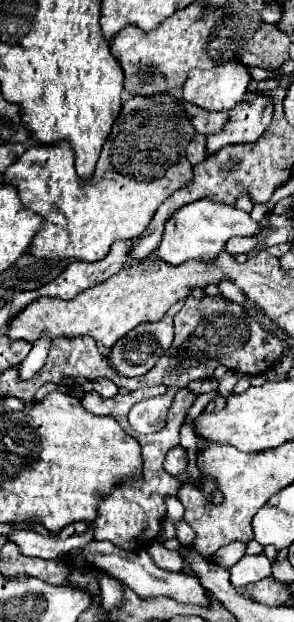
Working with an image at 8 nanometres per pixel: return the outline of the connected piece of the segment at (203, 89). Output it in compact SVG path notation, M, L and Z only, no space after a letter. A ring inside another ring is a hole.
M234 58L212 70L192 70L182 86L182 98L206 110L232 110L246 96L250 82L248 68Z

